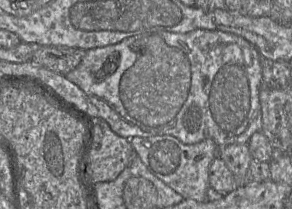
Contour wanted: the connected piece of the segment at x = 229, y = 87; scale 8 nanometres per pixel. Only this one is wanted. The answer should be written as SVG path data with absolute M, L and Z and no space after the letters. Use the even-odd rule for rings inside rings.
M197 29L188 33L167 31L139 34L125 38L119 43L87 50L80 64L66 78L76 84L97 107L99 117L104 119L117 135L131 140L134 137L169 135L184 144L196 144L205 139L213 139L218 149L231 144L248 144L251 136L262 130L262 113L259 93L263 84L261 55L246 39L224 31Z

